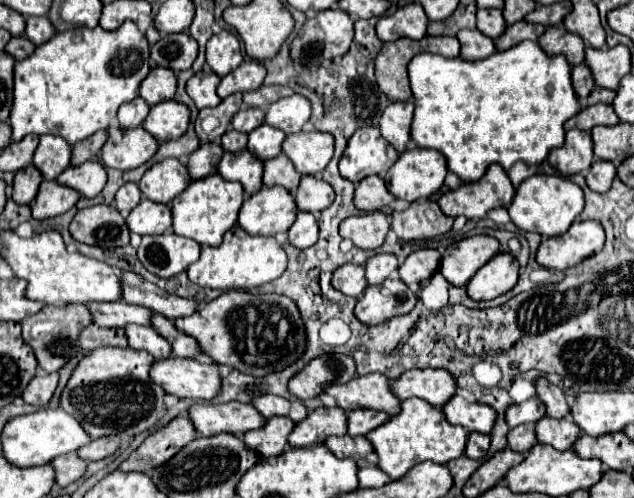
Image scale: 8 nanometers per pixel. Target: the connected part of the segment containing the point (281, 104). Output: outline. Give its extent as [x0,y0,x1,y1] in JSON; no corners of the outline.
[266,94,310,134]

